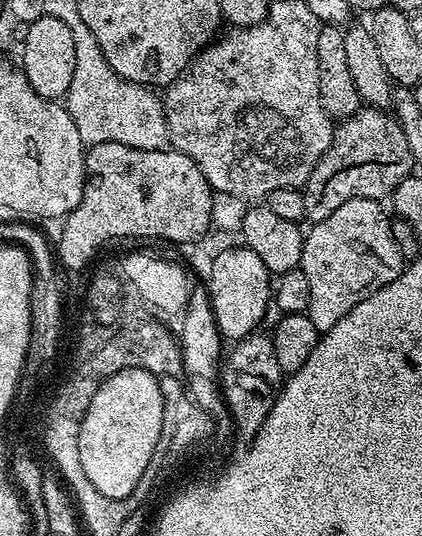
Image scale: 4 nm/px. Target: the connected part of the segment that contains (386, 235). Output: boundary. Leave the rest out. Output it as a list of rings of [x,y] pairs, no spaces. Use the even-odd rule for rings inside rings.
[[[351,199],[346,205],[338,205],[330,217],[307,228],[299,267],[306,273],[306,281],[310,281],[310,305],[306,313],[317,332],[338,325],[365,295],[394,281],[404,270],[406,261],[392,236],[389,216],[384,216],[380,207],[383,206],[375,199]]]

